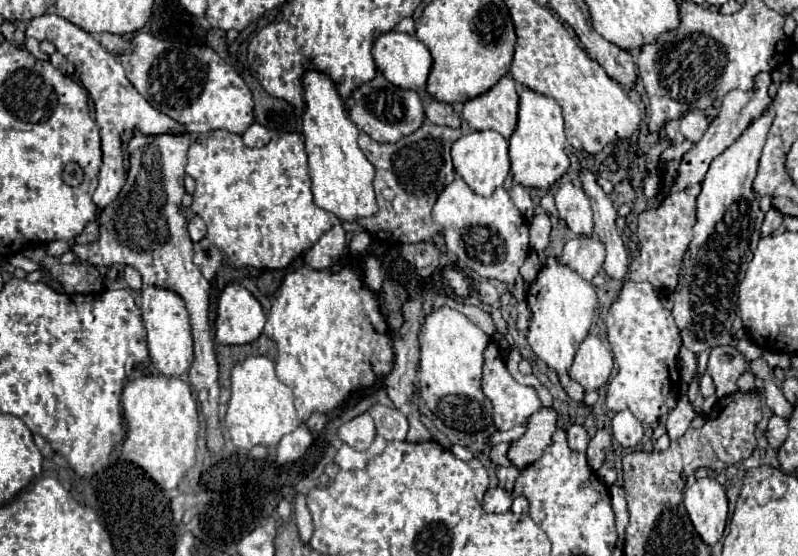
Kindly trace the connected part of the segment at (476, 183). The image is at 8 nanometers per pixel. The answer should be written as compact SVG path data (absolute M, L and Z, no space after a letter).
M476 131L462 135L454 145L452 145L452 161L456 173L468 183L468 187L482 195L488 197L492 195L508 177L510 171L510 159L508 159L508 141L496 133L496 131Z

